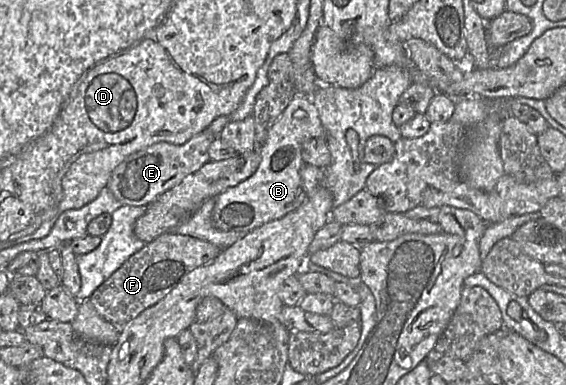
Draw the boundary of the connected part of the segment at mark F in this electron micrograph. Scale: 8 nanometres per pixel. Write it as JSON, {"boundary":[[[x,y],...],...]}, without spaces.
{"boundary":[[[165,233],[128,258],[89,297],[96,312],[121,332],[147,308],[165,298],[191,271],[214,260],[222,249],[190,236]]]}

